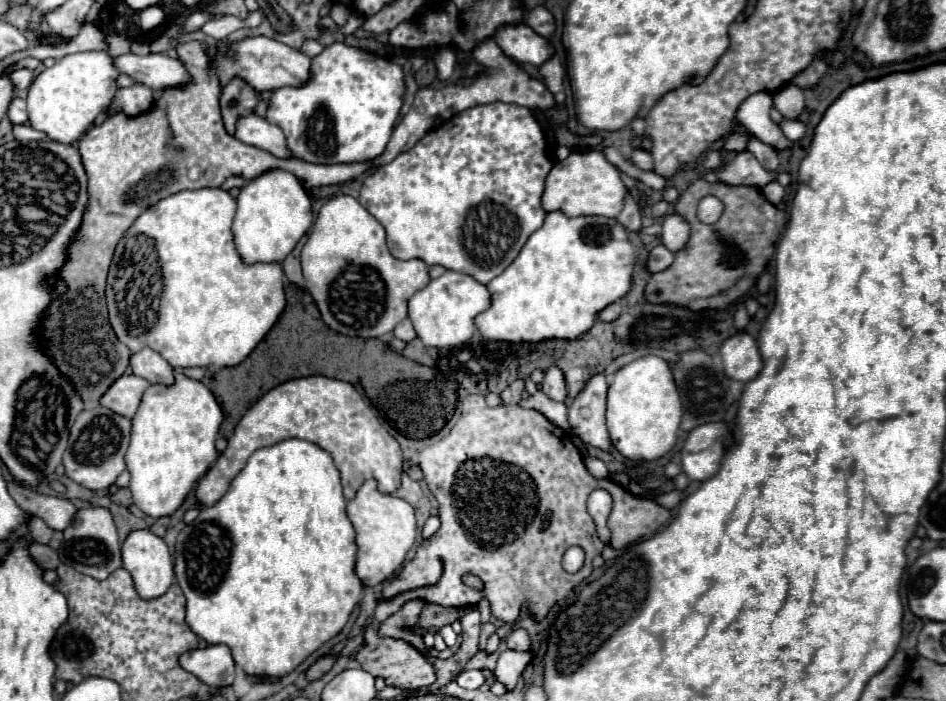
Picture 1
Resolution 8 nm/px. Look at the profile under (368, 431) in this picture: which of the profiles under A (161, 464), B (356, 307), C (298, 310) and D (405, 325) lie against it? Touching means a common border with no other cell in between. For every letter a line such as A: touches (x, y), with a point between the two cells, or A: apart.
A: touches (207, 471)
B: apart
C: touches (285, 381)
D: apart

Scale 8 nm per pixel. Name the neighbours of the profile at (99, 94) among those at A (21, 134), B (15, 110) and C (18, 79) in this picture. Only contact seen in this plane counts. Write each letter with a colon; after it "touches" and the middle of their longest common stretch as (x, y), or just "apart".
A: touches (39, 130)
B: touches (26, 108)
C: touches (32, 82)

